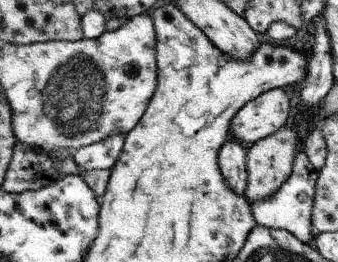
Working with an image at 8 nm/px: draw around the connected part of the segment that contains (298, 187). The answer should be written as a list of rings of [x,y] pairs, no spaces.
[[[300,148],[295,154],[291,175],[289,175],[289,179],[285,180],[279,191],[263,201],[250,203],[251,213],[253,213],[256,223],[266,228],[287,230],[303,243],[313,245],[316,233],[313,223],[311,223],[311,215],[313,215],[313,199],[315,199],[319,172],[311,165],[307,153]]]

